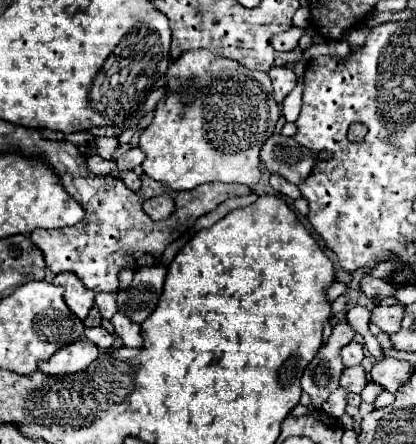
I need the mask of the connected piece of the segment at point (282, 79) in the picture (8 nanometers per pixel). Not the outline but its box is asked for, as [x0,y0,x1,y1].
[268,66,296,104]

